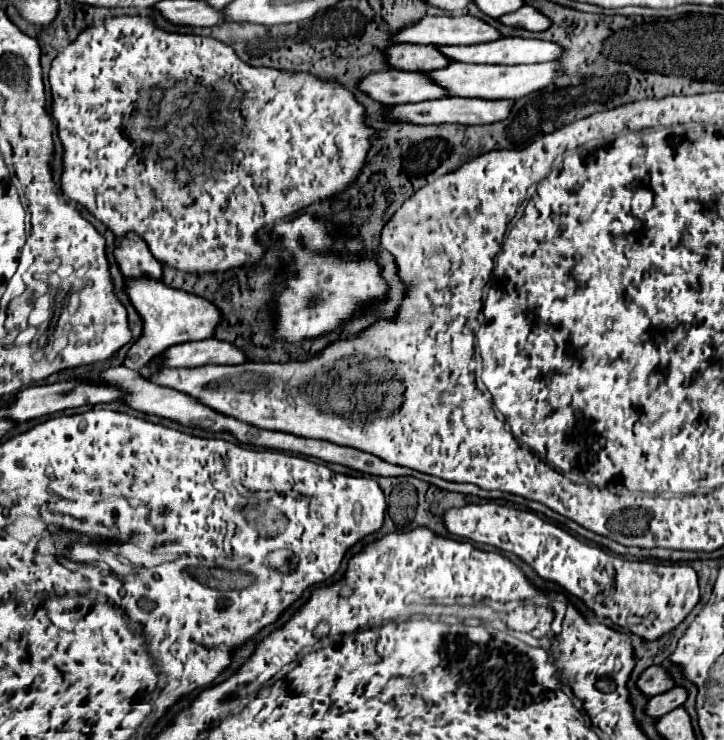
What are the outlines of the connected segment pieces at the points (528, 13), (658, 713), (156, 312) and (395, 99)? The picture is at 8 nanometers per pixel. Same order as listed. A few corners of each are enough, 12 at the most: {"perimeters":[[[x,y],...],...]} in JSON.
{"perimeters":[[[533,6],[501,16],[505,26],[545,30],[549,18]],[[671,688],[649,698],[645,714],[661,718],[687,698],[683,688]],[[127,278],[143,332],[123,360],[141,370],[173,344],[211,338],[219,312],[161,280]],[[387,70],[357,88],[393,106],[445,96],[421,72]]]}

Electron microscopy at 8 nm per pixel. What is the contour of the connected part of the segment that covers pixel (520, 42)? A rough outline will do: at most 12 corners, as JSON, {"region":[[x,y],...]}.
{"region":[[535,38],[437,46],[467,64],[539,64],[561,46]]}

